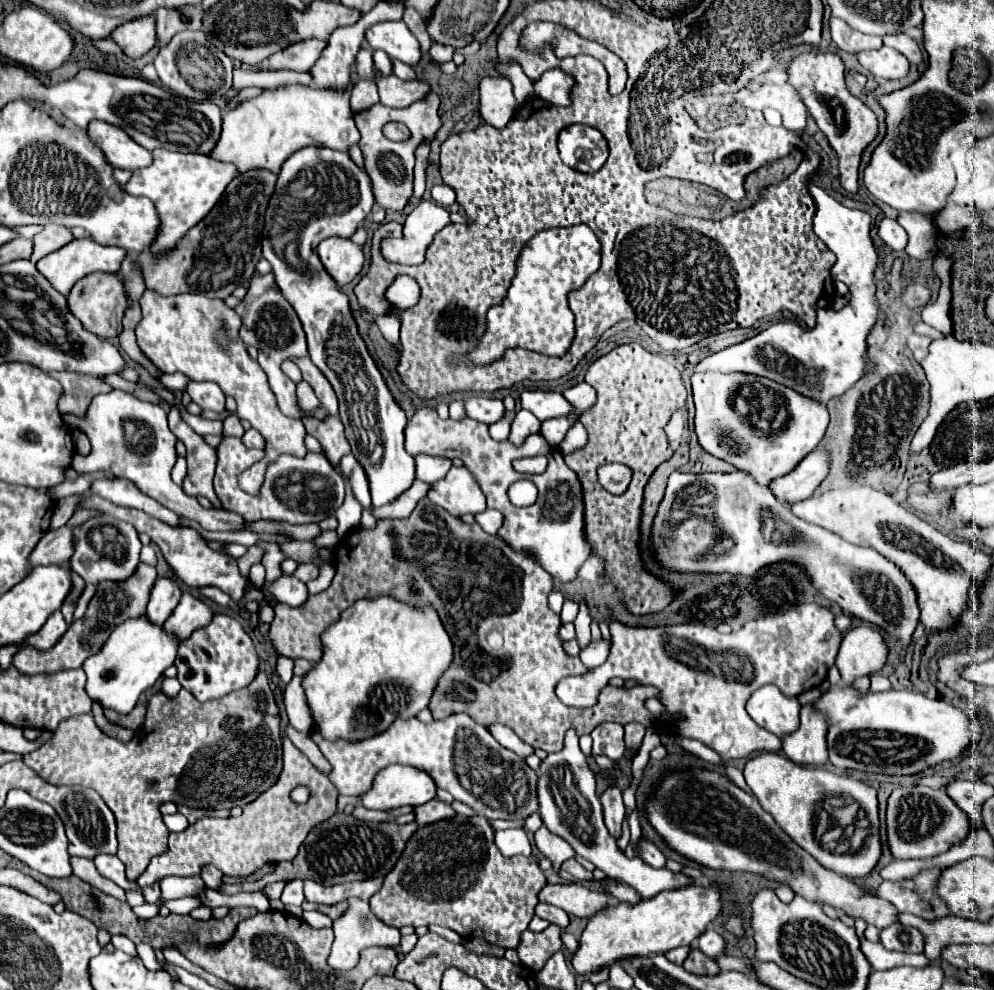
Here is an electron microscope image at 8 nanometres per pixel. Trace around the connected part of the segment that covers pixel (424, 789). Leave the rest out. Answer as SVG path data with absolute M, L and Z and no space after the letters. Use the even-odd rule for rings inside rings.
M390 764L376 774L372 790L362 794L362 804L374 810L396 806L420 806L436 798L436 782L426 770Z

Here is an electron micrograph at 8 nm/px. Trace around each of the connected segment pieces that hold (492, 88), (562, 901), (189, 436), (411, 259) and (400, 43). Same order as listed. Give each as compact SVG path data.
M486 76L482 79L479 103L481 116L495 128L504 128L518 108L512 85L502 76Z
M546 884L540 894L540 902L552 904L578 918L590 918L598 910L608 906L608 896L590 892L580 884Z
M176 408L170 410L168 424L174 436L182 440L188 450L188 456L186 456L188 474L184 478L184 492L188 496L206 496L214 508L222 508L212 488L212 478L214 478L214 468L216 468L216 448L208 446L206 440L182 420Z
M420 200L404 222L402 240L386 238L386 242L382 242L384 258L400 264L422 264L434 234L446 224L450 224L450 214L446 208L432 200Z
M402 20L376 22L366 30L366 44L372 50L384 50L390 58L414 66L420 60L418 40Z

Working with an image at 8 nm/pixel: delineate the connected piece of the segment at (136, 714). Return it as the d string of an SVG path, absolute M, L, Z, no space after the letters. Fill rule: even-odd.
M138 702L132 712L128 714L120 714L112 708L106 708L106 718L124 726L124 728L130 728L130 730L138 730L142 724L144 724L144 718L146 718L146 702Z

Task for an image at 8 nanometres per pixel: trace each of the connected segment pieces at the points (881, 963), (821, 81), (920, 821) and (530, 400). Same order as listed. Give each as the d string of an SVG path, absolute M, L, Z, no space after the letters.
M860 938L860 950L874 970L888 970L896 966L926 966L928 958L922 954L906 954L906 952L890 952L880 942L870 942Z
M814 50L796 58L788 68L790 84L800 92L804 104L808 106L810 116L816 120L818 128L826 134L830 146L838 154L840 162L840 184L846 192L858 192L858 166L862 150L876 138L878 122L872 110L868 110L854 94L848 92L844 84L844 64L842 60L832 54L816 54Z
M926 786L896 788L888 798L886 834L892 858L926 860L960 844L970 834L970 820L942 790Z
M526 390L522 392L522 408L532 412L538 420L554 418L556 414L568 414L570 406L564 402L560 392L544 392L544 390Z

